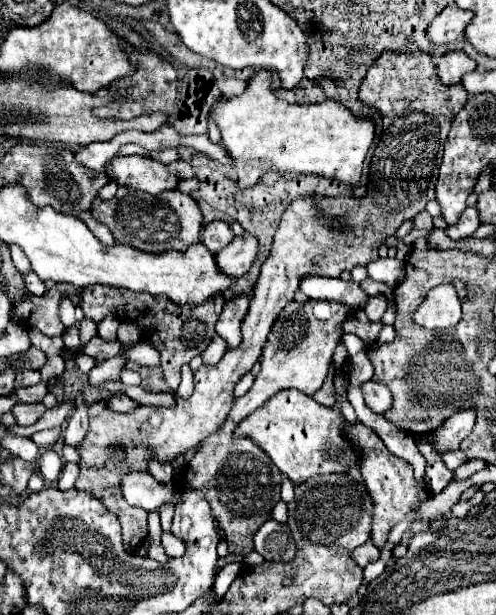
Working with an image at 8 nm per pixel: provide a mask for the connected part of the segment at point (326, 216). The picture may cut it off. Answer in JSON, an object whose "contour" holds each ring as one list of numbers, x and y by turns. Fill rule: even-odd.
{"contour":[[410,42,404,50,382,52,380,58,374,60,360,84,358,98,362,104,376,108,382,116,380,142,370,160,368,190,362,198,307,195,292,200,282,214,270,256,252,288,252,302,242,324,240,346,228,348,216,366,202,364,194,372,194,394,190,398,176,396,174,406,140,406,134,412,118,414,108,410,104,400,100,400,88,408,90,430,84,438,84,446,78,450,82,460,76,488,94,494,108,510,118,514,122,544,128,554,134,554,138,544,148,536,148,512,124,500,120,490,122,476,128,472,148,472,150,454,170,464,214,434,228,418,234,402,234,384,260,360,270,328,280,310,294,298,300,278,306,274,340,276,342,270,366,266,372,258,378,258,378,246,374,244,382,244,404,220,422,212,426,200,434,196,452,114,468,102,464,86,444,86,434,56],[334,218,346,222,350,230,336,230,332,226]]}

